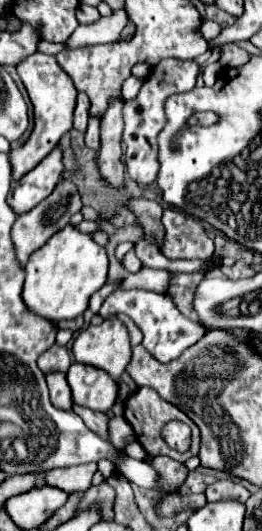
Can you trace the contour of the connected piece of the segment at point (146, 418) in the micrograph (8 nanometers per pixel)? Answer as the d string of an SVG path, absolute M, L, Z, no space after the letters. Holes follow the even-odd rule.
M137 388L127 400L125 400L125 410L123 410L123 416L125 416L125 420L131 424L131 428L133 428L133 432L135 432L135 438L137 438L137 442L143 442L143 448L147 450L147 454L149 456L159 456L159 454L170 454L169 457L184 463L186 460L193 456L197 456L200 449L200 430L179 410L179 408L175 408L173 404L169 404L169 402L165 402L155 390L151 390L151 388ZM169 420L181 420L181 422L185 422L185 424L189 424L191 426L191 446L188 451L180 454L177 453L176 450L167 448L167 444L165 444L165 440L161 438L161 428L169 422Z

